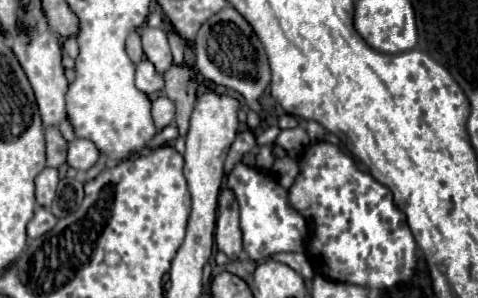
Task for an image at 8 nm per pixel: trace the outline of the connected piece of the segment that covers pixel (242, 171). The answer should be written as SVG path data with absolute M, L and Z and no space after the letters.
M238 162L226 178L226 186L234 192L240 208L240 228L244 234L246 254L262 262L278 252L302 252L308 238L306 220L288 204L288 190L278 186L270 172L250 168Z

